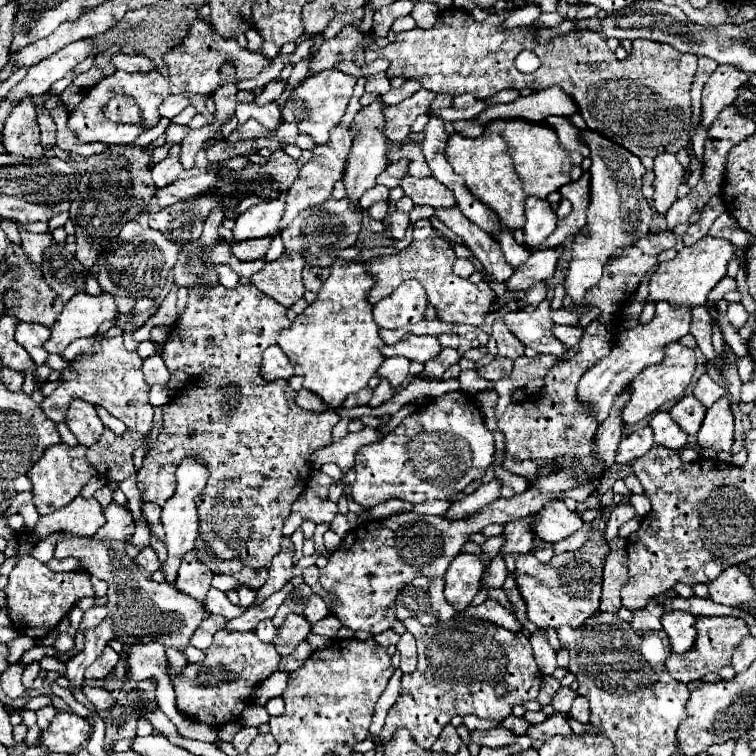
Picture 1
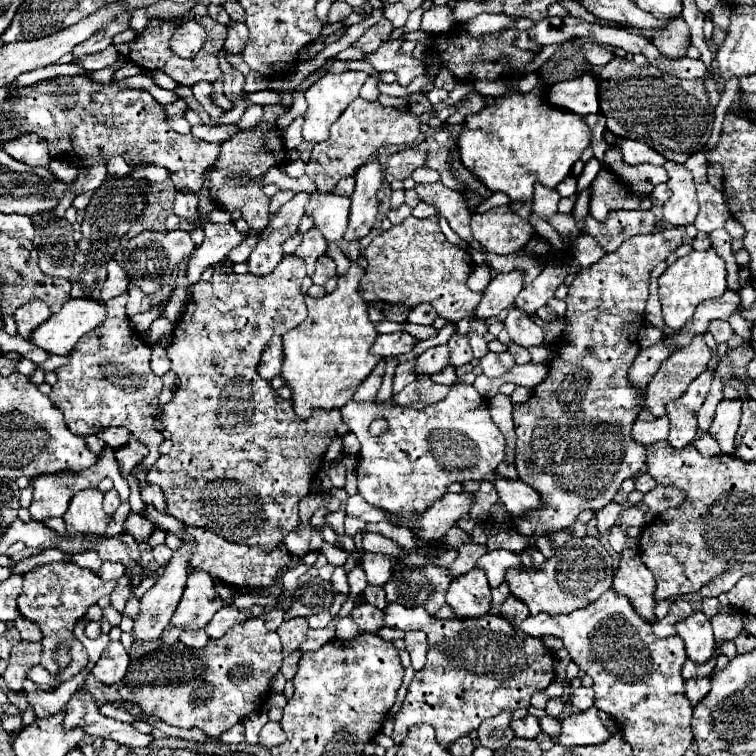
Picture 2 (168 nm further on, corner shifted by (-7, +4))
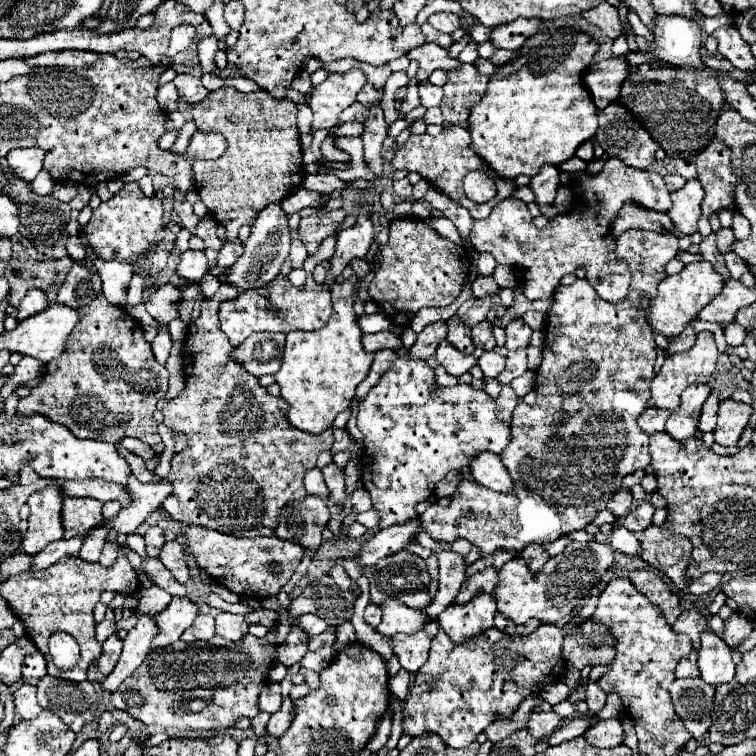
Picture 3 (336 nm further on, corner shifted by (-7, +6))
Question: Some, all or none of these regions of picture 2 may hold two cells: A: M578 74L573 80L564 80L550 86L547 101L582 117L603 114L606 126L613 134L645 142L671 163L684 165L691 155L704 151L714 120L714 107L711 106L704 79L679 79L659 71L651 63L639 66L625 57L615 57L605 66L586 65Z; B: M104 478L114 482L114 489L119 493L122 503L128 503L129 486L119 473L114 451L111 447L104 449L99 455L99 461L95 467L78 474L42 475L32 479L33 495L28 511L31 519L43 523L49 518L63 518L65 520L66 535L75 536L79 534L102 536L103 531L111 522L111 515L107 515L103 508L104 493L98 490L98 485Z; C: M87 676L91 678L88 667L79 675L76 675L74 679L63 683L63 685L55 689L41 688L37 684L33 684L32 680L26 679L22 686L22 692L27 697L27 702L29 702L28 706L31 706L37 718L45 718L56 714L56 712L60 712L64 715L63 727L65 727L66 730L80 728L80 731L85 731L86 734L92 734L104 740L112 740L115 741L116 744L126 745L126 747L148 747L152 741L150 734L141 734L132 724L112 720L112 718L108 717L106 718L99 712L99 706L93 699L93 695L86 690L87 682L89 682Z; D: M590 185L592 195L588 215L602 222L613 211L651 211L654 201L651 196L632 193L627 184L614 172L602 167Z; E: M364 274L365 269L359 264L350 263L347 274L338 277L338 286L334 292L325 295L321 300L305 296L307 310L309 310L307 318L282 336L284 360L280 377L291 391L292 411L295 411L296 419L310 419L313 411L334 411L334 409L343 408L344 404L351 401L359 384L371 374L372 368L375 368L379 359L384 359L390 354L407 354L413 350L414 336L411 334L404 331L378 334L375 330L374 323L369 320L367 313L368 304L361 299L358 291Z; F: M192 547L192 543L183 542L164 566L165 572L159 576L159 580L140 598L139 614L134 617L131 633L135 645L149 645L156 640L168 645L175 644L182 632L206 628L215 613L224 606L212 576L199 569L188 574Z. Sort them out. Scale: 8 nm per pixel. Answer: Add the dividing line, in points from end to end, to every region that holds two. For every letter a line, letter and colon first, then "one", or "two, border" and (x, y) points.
A: two, border (579, 75), (584, 71), (590, 71), (598, 79), (598, 104), (600, 112)
B: two, border (97, 489), (80, 489), (70, 500), (62, 517)
C: two, border (86, 682), (84, 681), (67, 698), (63, 705), (62, 713)
D: one
E: two, border (378, 334), (369, 350), (380, 358)
F: two, border (188, 574), (180, 599), (170, 621), (162, 630), (160, 639)

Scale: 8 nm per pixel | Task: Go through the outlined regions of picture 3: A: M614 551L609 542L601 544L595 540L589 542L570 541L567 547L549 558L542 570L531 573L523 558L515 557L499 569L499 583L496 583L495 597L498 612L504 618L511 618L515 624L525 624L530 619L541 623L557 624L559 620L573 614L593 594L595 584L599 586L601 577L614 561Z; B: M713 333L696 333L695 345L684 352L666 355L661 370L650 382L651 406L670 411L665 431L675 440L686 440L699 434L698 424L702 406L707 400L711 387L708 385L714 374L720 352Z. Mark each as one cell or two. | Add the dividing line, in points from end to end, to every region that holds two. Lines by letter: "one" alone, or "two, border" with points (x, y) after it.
A: one
B: two, border (707, 383), (695, 382), (689, 385), (679, 395), (678, 406), (670, 411)

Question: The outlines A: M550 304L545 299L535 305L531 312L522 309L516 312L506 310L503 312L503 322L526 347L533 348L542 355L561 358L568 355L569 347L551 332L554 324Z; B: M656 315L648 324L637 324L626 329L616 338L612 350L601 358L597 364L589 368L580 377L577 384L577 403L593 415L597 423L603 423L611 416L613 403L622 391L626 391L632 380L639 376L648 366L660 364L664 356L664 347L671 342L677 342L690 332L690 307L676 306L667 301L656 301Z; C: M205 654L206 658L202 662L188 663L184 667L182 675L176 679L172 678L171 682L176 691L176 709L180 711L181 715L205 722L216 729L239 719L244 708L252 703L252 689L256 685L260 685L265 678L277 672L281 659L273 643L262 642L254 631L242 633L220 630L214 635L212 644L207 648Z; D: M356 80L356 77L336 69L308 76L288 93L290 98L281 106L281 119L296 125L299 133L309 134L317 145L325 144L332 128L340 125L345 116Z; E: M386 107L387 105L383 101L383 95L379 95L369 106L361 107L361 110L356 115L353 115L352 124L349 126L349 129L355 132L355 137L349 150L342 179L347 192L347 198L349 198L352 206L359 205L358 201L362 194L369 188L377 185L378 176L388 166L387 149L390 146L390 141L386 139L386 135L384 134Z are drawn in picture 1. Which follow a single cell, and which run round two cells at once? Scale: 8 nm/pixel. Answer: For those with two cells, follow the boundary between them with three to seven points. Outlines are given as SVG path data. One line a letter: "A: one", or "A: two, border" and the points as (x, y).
A: one
B: one
C: one
D: one
E: one

